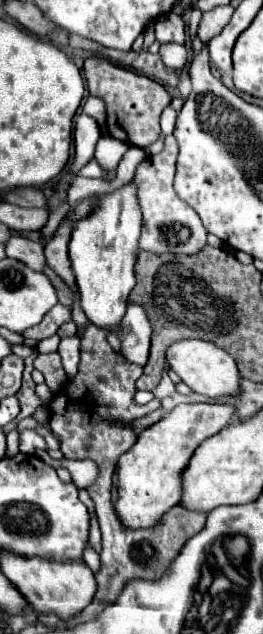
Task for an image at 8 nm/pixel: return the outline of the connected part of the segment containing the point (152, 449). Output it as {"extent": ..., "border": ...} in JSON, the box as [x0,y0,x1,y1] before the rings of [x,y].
{"extent":[112,403,236,529],"border":[[[184,403],[166,413],[158,423],[146,427],[116,465],[112,503],[118,517],[122,517],[122,525],[146,529],[166,509],[172,509],[182,497],[182,471],[188,467],[192,453],[206,437],[224,429],[234,415],[236,409],[232,405]]]}

